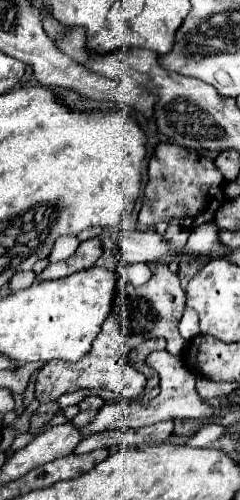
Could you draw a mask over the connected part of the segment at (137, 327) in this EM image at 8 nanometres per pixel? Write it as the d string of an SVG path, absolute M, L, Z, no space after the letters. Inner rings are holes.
M157 265L153 277L149 283L141 287L133 287L129 281L121 281L113 311L109 319L103 323L101 333L93 341L93 349L85 355L85 359L77 363L65 363L65 361L51 361L47 363L35 383L37 395L41 395L43 401L55 401L59 395L71 393L75 389L75 383L81 383L85 389L111 389L119 393L121 397L135 399L147 383L147 377L131 367L129 353L145 339L149 337L165 337L167 339L167 351L173 355L181 355L185 347L185 339L179 335L179 321L185 311L185 291L181 289L179 277L167 269L167 265Z

